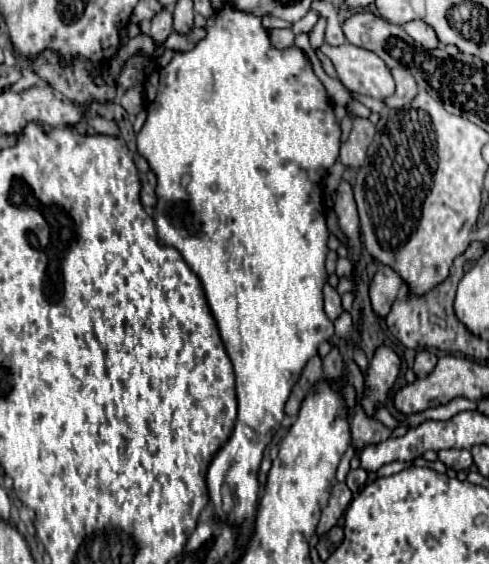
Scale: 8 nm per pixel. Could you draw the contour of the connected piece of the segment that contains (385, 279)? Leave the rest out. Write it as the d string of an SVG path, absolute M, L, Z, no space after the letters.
M380 266L376 270L370 284L370 300L378 316L384 318L390 312L390 306L396 300L400 286L402 286L402 278L390 266Z

